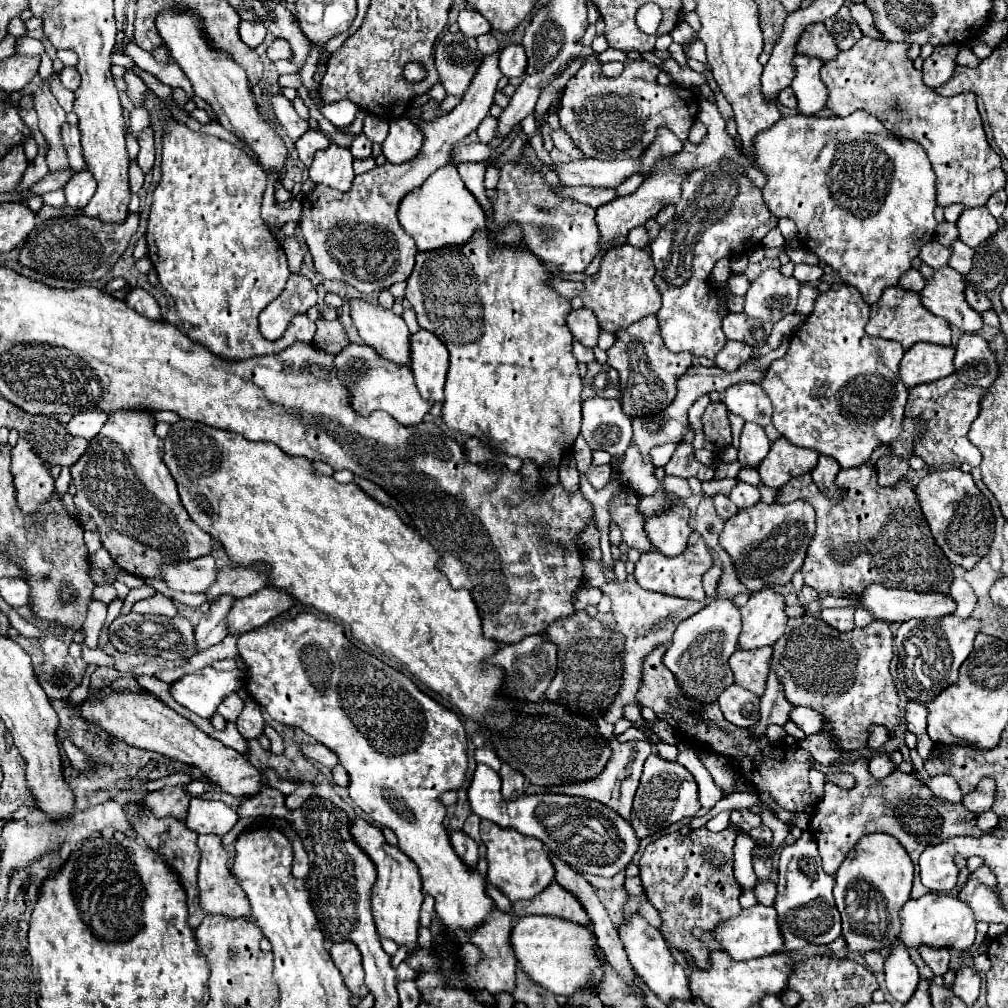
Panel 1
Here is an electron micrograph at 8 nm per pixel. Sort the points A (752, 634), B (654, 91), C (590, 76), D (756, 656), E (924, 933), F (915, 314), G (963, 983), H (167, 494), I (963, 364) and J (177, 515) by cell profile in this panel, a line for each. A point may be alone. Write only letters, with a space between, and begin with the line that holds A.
A
B C
D
E
F
G
H J
I

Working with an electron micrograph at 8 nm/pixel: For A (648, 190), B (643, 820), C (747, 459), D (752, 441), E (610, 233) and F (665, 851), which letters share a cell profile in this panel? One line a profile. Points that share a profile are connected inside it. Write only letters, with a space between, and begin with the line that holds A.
A E
B
C D
F

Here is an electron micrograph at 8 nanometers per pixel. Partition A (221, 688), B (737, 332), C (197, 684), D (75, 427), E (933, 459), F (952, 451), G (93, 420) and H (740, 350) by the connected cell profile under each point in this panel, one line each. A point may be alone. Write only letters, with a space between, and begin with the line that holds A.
A C
B
D G
E F
H

